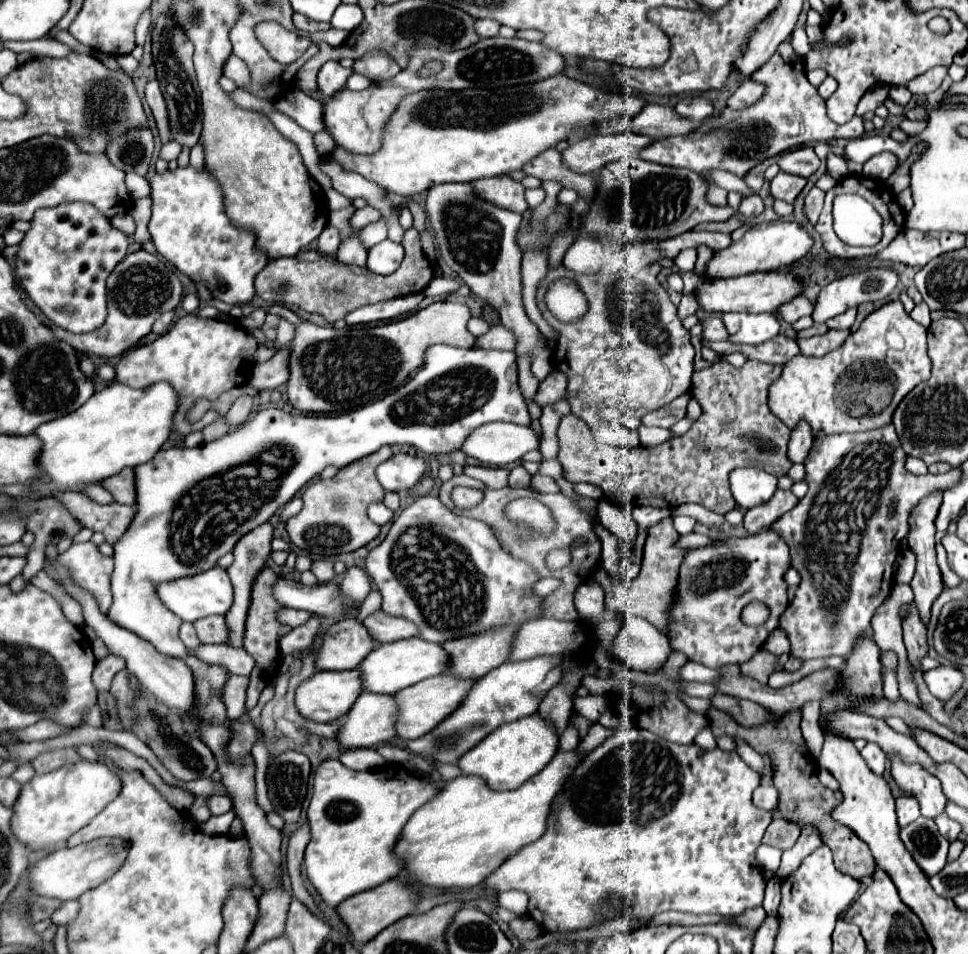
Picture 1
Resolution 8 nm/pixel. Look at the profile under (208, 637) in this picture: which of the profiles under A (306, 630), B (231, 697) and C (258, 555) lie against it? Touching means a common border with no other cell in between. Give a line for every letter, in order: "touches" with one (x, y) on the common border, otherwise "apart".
A: apart
B: apart
C: touches (226, 627)

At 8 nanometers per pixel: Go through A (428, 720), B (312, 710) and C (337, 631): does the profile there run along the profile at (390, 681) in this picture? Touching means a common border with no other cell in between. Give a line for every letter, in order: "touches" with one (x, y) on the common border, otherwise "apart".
A: touches (419, 681)
B: touches (360, 679)
C: touches (367, 655)

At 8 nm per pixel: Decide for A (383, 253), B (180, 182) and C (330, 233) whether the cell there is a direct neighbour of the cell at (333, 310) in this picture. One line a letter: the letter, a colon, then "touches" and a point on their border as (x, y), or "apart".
A: touches (394, 270)
B: touches (256, 276)
C: touches (325, 253)

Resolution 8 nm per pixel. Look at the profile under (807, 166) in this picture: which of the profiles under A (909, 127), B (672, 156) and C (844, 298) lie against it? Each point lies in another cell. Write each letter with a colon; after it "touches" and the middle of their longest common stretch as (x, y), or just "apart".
A: apart
B: touches (795, 148)
C: apart

